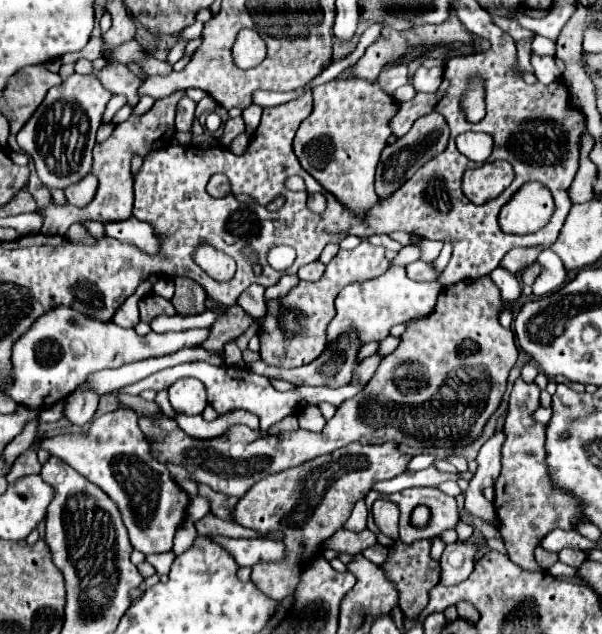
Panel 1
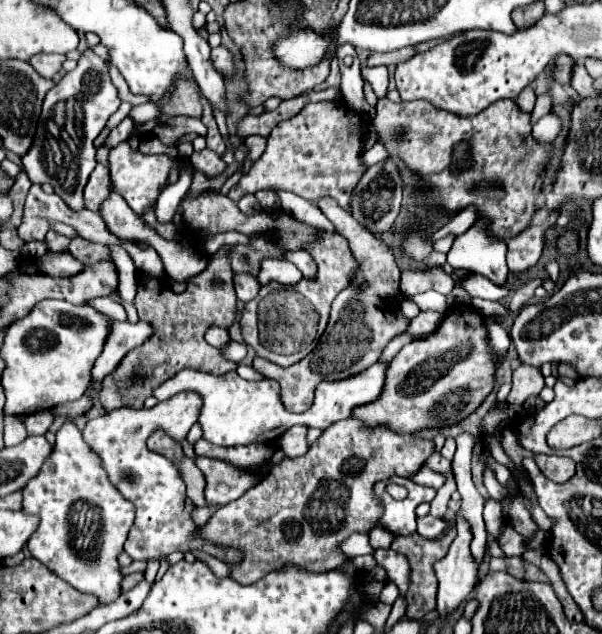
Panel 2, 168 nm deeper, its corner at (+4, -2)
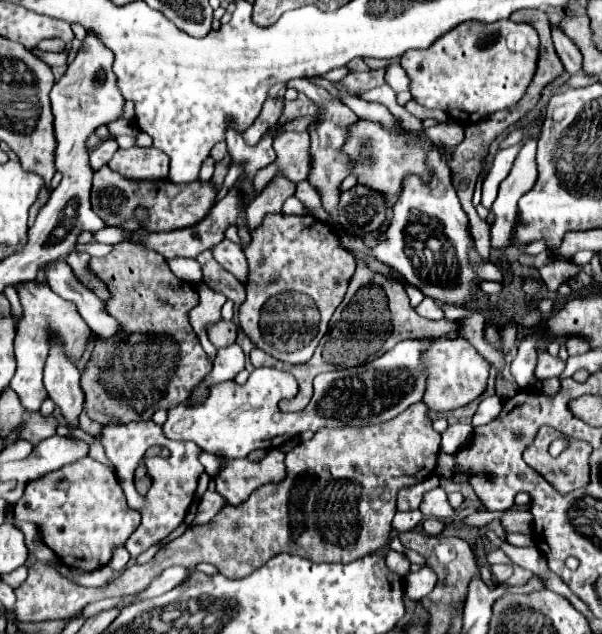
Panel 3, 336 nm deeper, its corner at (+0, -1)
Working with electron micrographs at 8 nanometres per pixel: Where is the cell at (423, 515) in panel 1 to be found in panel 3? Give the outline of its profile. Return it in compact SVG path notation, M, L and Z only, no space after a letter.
M441 486L437 490L429 490L429 494L425 494L425 498L421 500L419 510L425 516L437 518L437 520L447 520L447 518L451 518L455 514L455 510L447 502L447 494L445 494L445 490Z

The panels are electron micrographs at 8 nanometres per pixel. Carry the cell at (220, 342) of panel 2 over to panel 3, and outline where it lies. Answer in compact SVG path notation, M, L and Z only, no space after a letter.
M207 284L203 288L199 288L199 304L189 312L189 324L193 326L205 354L209 360L215 360L215 354L217 354L217 348L209 342L207 338L207 330L205 326L209 322L215 322L221 318L221 306L225 302L225 294L217 292L217 290L211 290Z

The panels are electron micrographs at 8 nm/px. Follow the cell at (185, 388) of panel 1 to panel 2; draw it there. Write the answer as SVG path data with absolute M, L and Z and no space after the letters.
M181 391L167 401L159 401L153 409L113 409L97 419L87 421L83 429L83 439L97 453L105 471L109 471L109 481L117 491L135 505L135 523L125 541L125 553L133 559L161 559L175 551L205 551L227 565L237 565L245 553L237 547L221 547L199 537L199 527L191 519L193 503L185 495L185 483L179 469L165 459L147 449L145 441L155 429L165 429L175 441L181 441L191 425L197 421L201 411L201 395L195 391Z

